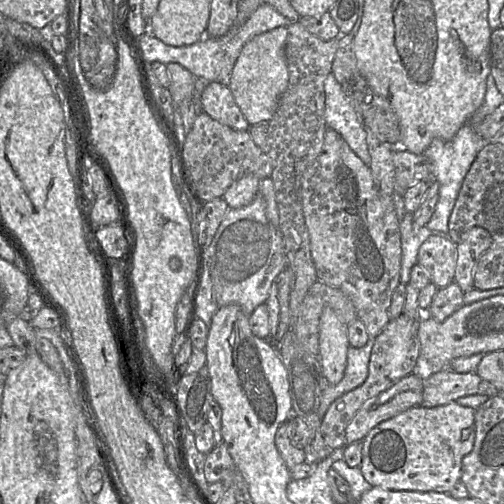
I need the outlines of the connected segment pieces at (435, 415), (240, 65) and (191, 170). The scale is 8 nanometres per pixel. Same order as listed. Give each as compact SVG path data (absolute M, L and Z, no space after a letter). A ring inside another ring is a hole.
M457 401L432 408L411 407L375 426L361 441L363 448L360 470L372 487L449 494L454 485L461 481L462 459L472 451L475 437L475 409L471 407L462 406Z
M278 27L248 41L236 60L228 87L236 104L251 125L273 117L279 99L288 85L288 69L285 58L287 28Z
M204 111L198 114L186 135L181 157L187 179L202 202L222 198L228 187L245 175L254 175L262 180L270 178L273 170L271 159L254 143L248 131L225 126Z

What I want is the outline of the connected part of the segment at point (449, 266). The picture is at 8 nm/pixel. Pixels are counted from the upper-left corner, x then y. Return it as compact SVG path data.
M433 232L418 250L417 264L429 272L431 283L438 289L454 282L456 245L448 233Z

